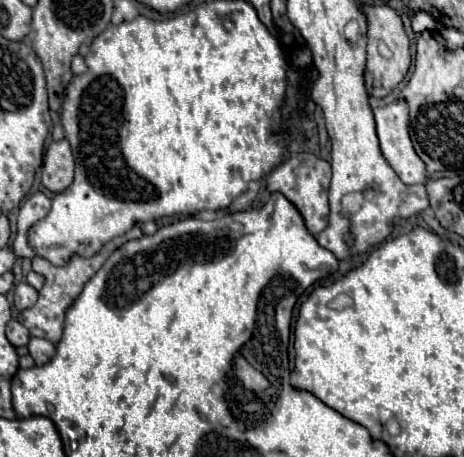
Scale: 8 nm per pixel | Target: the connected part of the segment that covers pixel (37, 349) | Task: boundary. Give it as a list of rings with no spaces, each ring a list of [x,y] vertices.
[[[31,338],[29,354],[35,360],[35,364],[41,366],[41,364],[47,364],[55,356],[55,346],[45,338]]]

